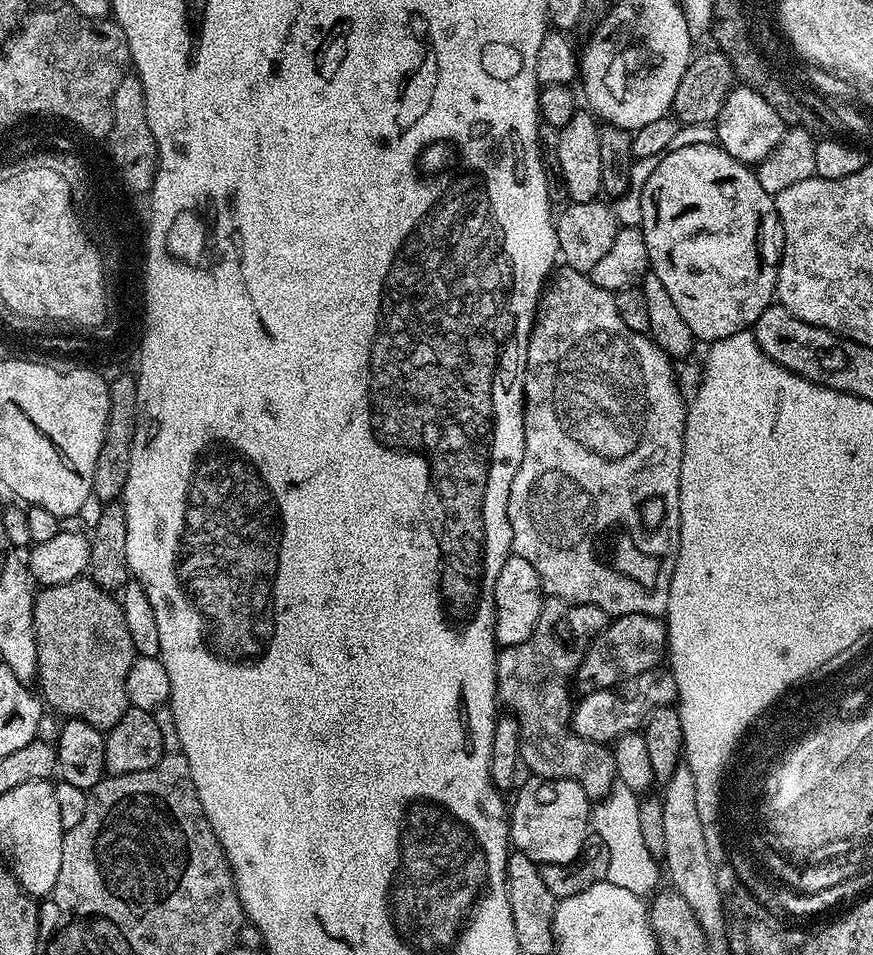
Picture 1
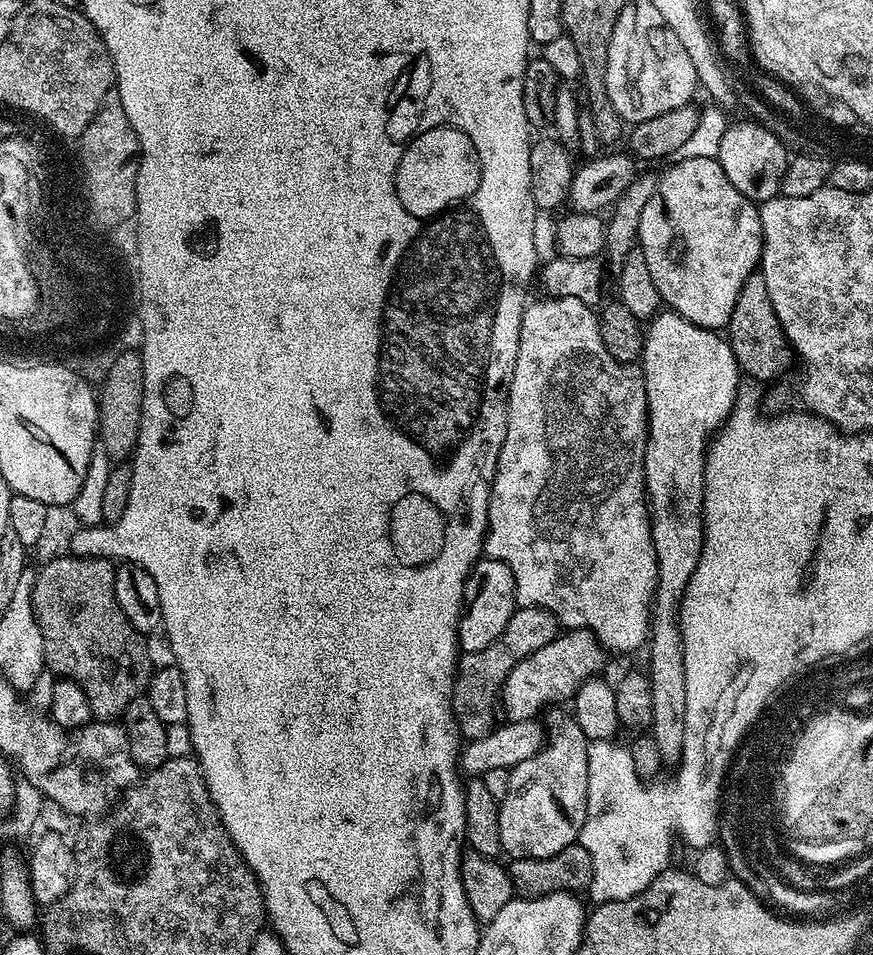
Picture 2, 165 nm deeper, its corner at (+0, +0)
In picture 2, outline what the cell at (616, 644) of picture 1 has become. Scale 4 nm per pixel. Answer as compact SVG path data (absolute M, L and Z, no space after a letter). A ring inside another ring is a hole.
M585 628L565 631L557 635L546 646L536 648L529 656L518 661L504 680L500 690L499 703L504 703L504 712L509 721L531 720L543 704L556 706L559 700L571 701L582 682L593 679L604 668L606 649L596 640L593 632Z

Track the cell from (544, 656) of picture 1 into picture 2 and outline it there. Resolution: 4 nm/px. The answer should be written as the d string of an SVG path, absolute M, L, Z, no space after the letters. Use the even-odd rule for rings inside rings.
M517 607L516 613L506 622L506 630L486 650L466 652L459 657L456 665L456 681L452 683L452 712L456 716L456 727L465 741L477 740L486 734L490 734L494 727L492 721L492 703L497 703L504 680L510 674L512 667L525 656L529 656L536 648L546 646L558 635L556 618L551 616L545 608Z

